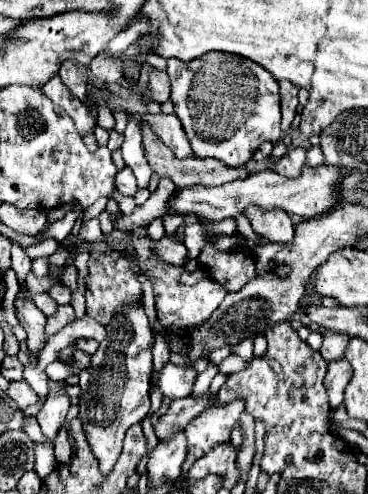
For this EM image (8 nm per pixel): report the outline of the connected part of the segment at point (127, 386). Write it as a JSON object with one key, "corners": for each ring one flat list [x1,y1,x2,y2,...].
{"corners":[[124,305,120,307,112,321,106,325,106,339,100,343,98,351,92,355,92,367,80,373,80,419,84,425,84,431,88,433,88,443,96,459,100,461,100,471,108,473,122,449,124,433,134,423,140,423,148,411,150,411,150,373,152,373,152,345,154,345,154,331,150,327,150,321,144,313,144,305]]}

